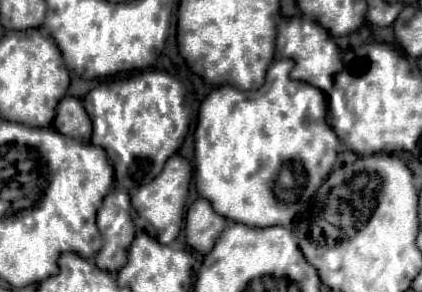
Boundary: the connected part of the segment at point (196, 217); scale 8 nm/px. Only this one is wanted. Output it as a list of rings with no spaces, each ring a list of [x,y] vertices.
[[[199,198],[189,206],[185,216],[187,244],[197,252],[207,254],[215,246],[215,240],[225,230],[225,226],[227,220],[219,218],[205,198]]]

